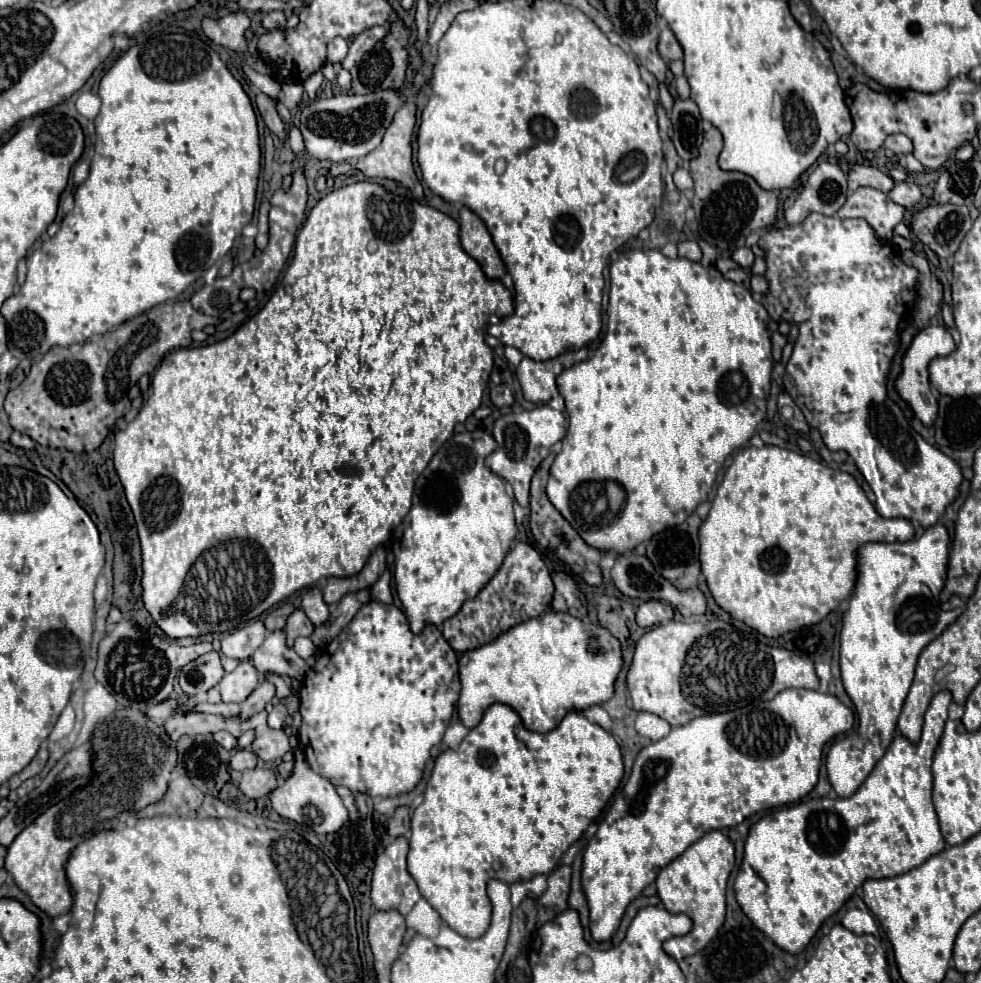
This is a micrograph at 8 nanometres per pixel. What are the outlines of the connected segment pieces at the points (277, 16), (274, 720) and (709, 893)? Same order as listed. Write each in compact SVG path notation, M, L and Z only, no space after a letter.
M268 12L264 16L262 24L266 30L276 30L276 28L282 30L282 28L286 28L286 16L284 16L284 12Z
M276 704L274 710L268 714L268 726L280 730L282 724L284 724L284 720L286 720L286 716L288 716L288 708L284 704Z
M712 830L704 834L698 842L694 842L684 854L680 854L670 866L664 866L656 878L656 892L668 912L684 912L692 918L694 928L690 934L680 938L670 938L663 943L663 950L672 956L674 960L682 960L686 956L692 956L708 946L708 942L718 934L724 914L726 914L726 882L730 876L730 870L734 866L734 844L728 836L720 834L718 830Z

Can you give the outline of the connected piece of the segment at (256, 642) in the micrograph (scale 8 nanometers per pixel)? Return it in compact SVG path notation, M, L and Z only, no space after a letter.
M252 620L244 628L230 632L222 638L222 654L228 658L236 658L240 662L248 660L254 654L254 650L264 642L266 632L268 630L260 620Z

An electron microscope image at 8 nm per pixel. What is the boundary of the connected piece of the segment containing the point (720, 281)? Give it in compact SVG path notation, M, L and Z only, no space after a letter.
M628 250L610 264L610 292L608 292L608 332L598 346L596 354L584 362L578 362L564 370L556 378L558 392L566 402L568 414L568 434L562 440L562 450L552 462L550 478L546 484L546 494L556 510L574 526L574 530L584 538L586 544L602 552L630 552L638 544L650 540L654 534L682 524L700 502L708 498L716 482L718 470L724 466L726 458L740 446L744 446L756 426L766 418L766 398L770 394L770 374L772 374L772 344L768 330L768 312L758 304L750 290L726 280L714 266L702 266L688 258L666 258L660 250Z

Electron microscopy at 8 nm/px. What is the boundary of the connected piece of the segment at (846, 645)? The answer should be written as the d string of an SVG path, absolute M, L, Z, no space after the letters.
M934 524L926 528L926 532L918 540L910 542L896 542L896 544L884 544L884 542L872 542L864 544L856 550L858 564L856 564L856 584L854 592L850 596L850 606L842 616L842 632L840 632L840 672L842 672L842 684L848 692L850 700L856 706L858 714L858 738L842 738L836 740L828 754L826 754L826 768L832 788L840 798L852 796L858 786L868 778L876 762L884 756L888 750L894 732L898 714L902 710L902 704L906 700L906 694L910 690L914 668L918 654L926 644L930 644L936 636L942 634L942 630L954 622L952 612L944 612L940 608L940 590L946 582L946 564L948 564L948 544L950 536L942 524Z

